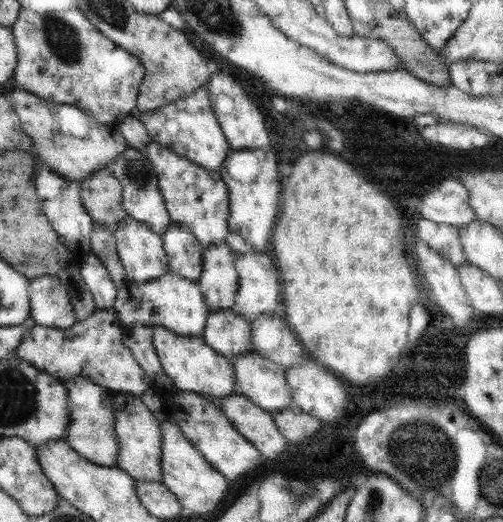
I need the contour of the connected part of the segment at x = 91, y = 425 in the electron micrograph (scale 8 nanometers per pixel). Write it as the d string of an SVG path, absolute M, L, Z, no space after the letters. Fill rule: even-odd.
M85 378L59 381L67 389L68 397L69 426L65 441L87 461L105 467L115 466L118 458L118 439L113 428L113 402L116 391L100 387Z

